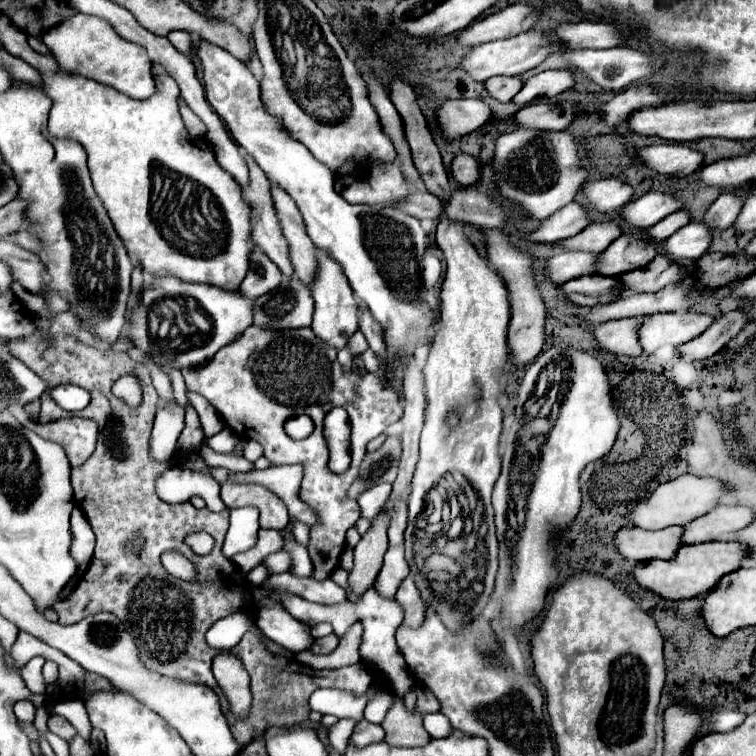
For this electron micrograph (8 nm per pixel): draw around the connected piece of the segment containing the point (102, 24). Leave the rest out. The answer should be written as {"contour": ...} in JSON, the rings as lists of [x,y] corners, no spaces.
{"contour":[[[76,14],[58,26],[50,28],[46,36],[42,36],[44,44],[54,52],[56,60],[62,64],[62,68],[68,68],[70,72],[82,72],[98,82],[114,86],[118,92],[136,98],[136,100],[146,100],[152,94],[156,94],[156,84],[154,78],[150,76],[152,62],[146,54],[146,48],[122,40],[106,20],[88,16],[88,14]]]}

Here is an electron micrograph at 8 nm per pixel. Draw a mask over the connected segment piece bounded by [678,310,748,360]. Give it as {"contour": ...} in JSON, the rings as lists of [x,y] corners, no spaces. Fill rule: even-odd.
{"contour":[[[734,310],[724,314],[720,320],[714,320],[700,336],[678,346],[678,352],[686,360],[704,360],[714,356],[718,350],[726,346],[730,338],[734,338],[740,328],[746,324],[746,314],[742,310]]]}

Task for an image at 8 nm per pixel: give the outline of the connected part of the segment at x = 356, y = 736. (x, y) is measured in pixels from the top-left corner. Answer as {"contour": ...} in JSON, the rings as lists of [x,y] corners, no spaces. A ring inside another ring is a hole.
{"contour":[[[360,720],[354,734],[352,734],[352,742],[358,746],[368,746],[368,744],[376,744],[384,740],[384,728],[380,724],[370,724],[368,720]]]}

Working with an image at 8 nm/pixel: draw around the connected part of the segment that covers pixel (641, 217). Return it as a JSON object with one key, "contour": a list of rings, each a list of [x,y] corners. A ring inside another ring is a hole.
{"contour":[[[648,192],[642,198],[624,204],[618,214],[634,228],[646,230],[676,210],[680,210],[678,198],[664,192]]]}

